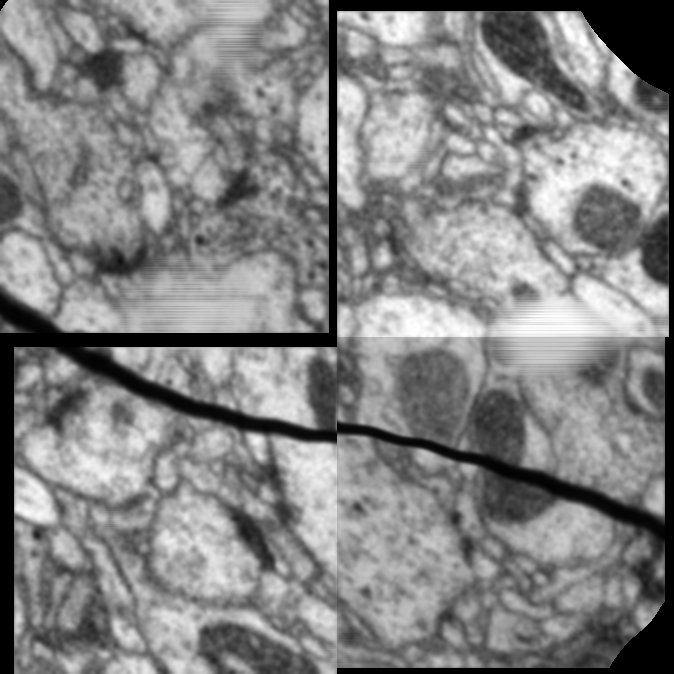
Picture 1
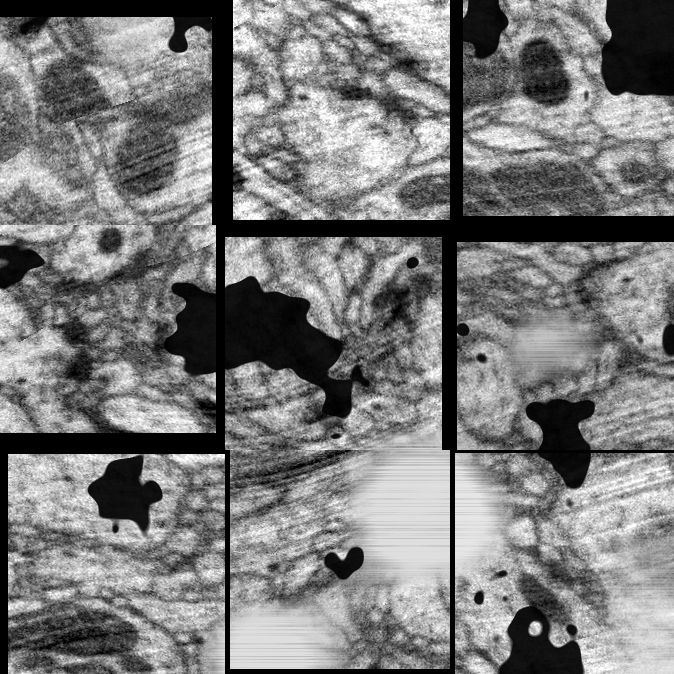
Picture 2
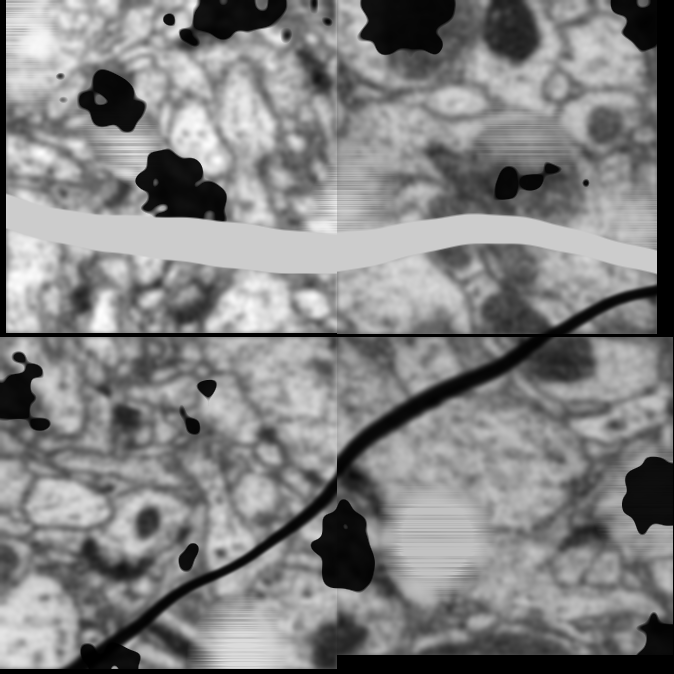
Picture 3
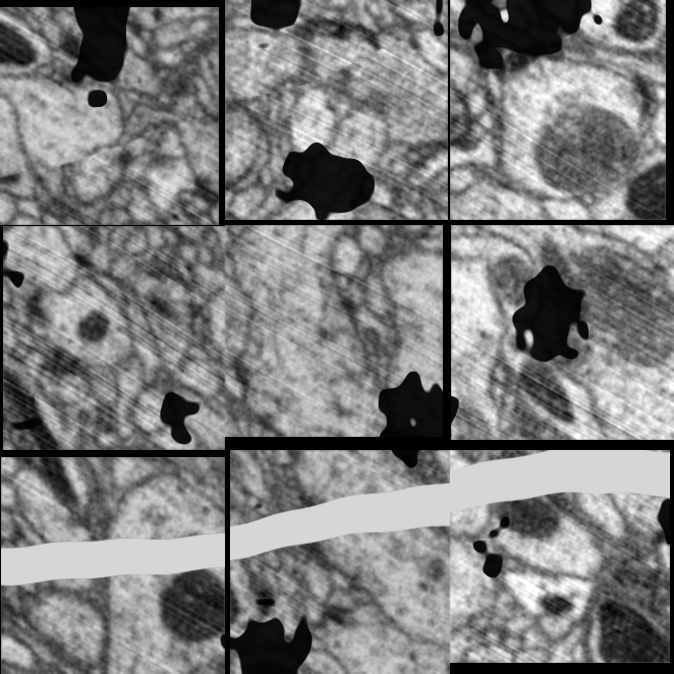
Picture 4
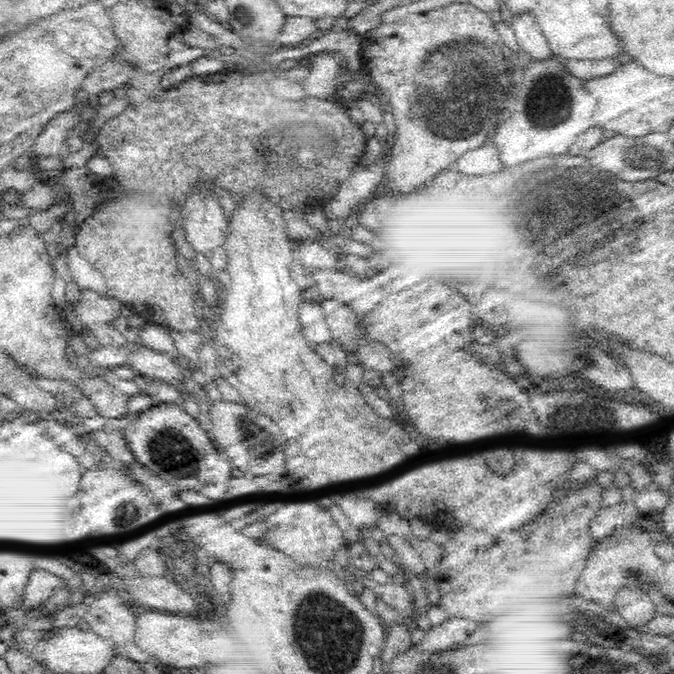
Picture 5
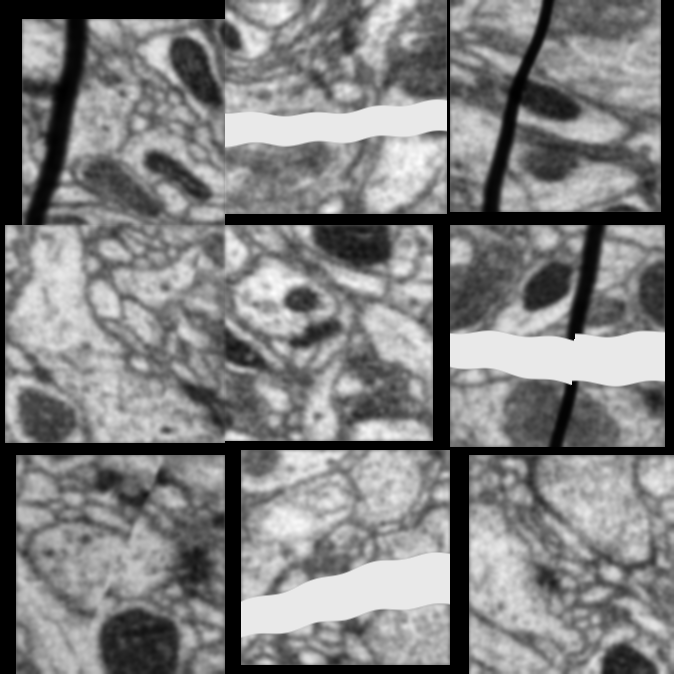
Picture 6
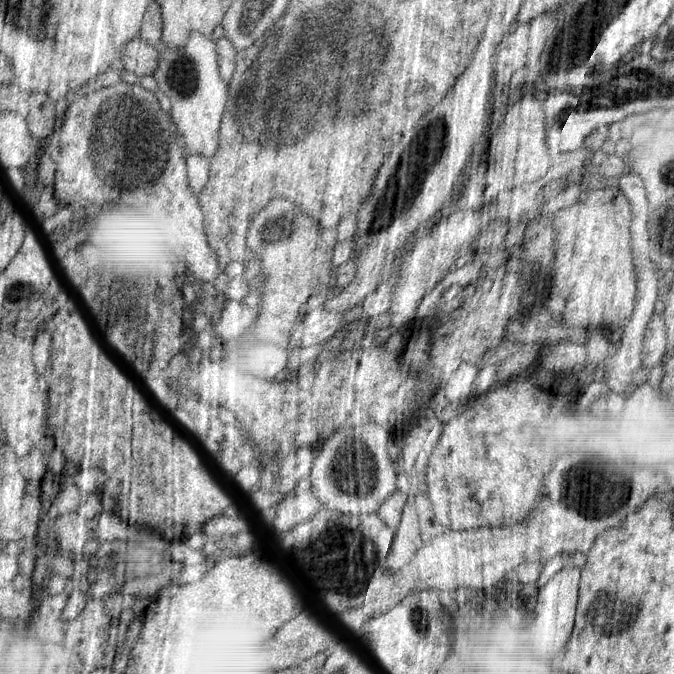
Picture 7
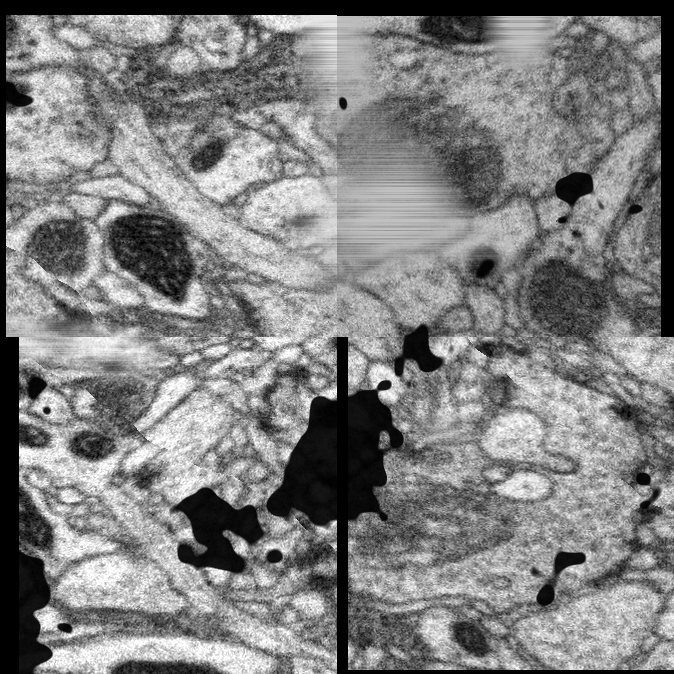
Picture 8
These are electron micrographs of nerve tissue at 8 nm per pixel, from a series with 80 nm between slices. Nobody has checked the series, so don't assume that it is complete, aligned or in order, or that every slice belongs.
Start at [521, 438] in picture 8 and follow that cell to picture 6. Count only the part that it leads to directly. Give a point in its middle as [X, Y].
[658, 475]

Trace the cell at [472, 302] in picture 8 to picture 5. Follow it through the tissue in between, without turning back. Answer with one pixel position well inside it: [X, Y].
[530, 38]

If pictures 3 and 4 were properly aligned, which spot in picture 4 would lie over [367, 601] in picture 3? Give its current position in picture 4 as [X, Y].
[245, 589]

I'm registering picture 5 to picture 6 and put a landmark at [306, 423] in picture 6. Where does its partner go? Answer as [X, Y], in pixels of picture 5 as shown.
[93, 612]

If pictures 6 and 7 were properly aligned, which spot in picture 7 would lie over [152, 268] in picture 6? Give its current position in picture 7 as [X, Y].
[252, 294]

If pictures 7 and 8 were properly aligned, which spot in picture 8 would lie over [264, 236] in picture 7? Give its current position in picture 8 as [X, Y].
[581, 113]

